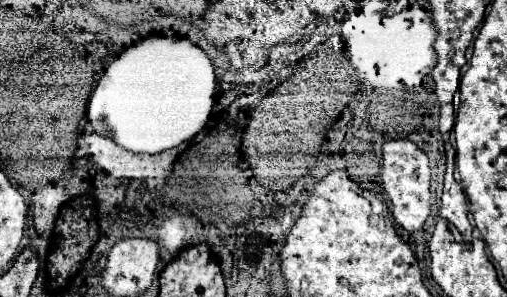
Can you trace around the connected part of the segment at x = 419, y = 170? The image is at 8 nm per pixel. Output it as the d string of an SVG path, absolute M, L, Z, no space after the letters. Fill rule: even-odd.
M407 137L399 139L389 139L383 143L383 171L381 171L381 183L385 193L389 195L393 203L393 217L395 221L407 229L407 231L417 231L423 227L425 219L431 213L431 203L429 203L429 181L431 181L431 171L429 171L429 157Z

